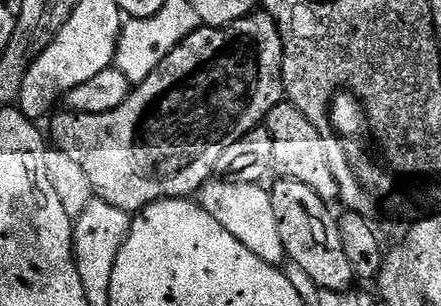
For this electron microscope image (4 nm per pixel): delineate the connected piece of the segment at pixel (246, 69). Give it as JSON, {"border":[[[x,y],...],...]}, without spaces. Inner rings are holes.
{"border":[[[254,18],[238,20],[225,28],[198,26],[195,32],[185,33],[152,74],[137,85],[116,110],[104,114],[55,111],[49,117],[49,143],[51,140],[57,151],[66,154],[80,170],[84,170],[93,195],[117,212],[137,214],[157,200],[193,197],[215,175],[214,167],[228,137],[237,138],[255,131],[257,124],[254,123],[257,120],[259,123],[271,103],[269,86],[258,79],[261,76],[277,77],[279,64],[279,53],[275,49],[273,52],[270,48],[262,48],[258,41],[258,24]]]}

